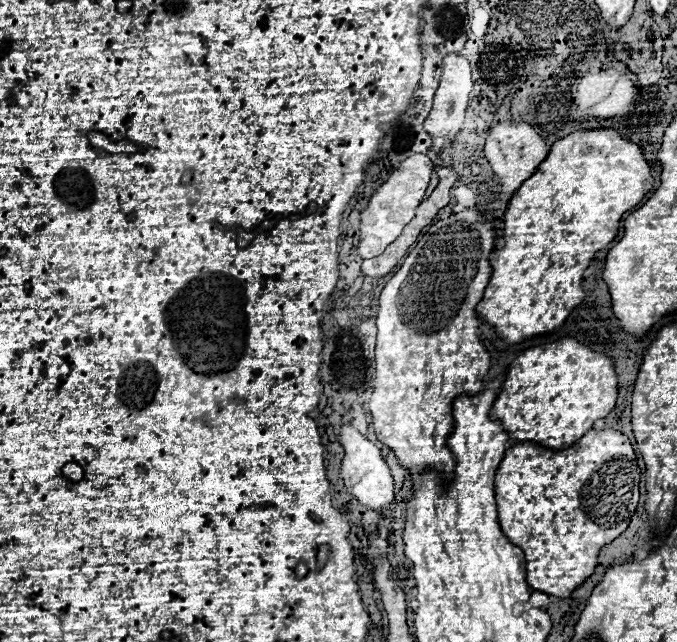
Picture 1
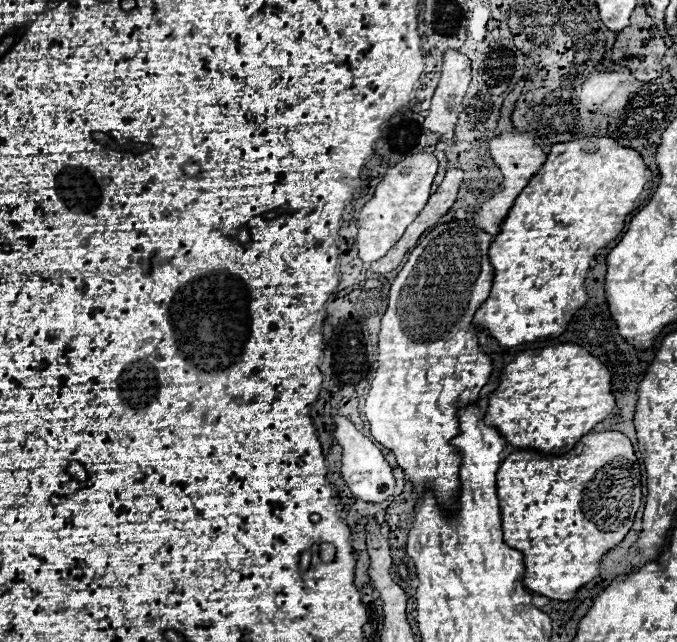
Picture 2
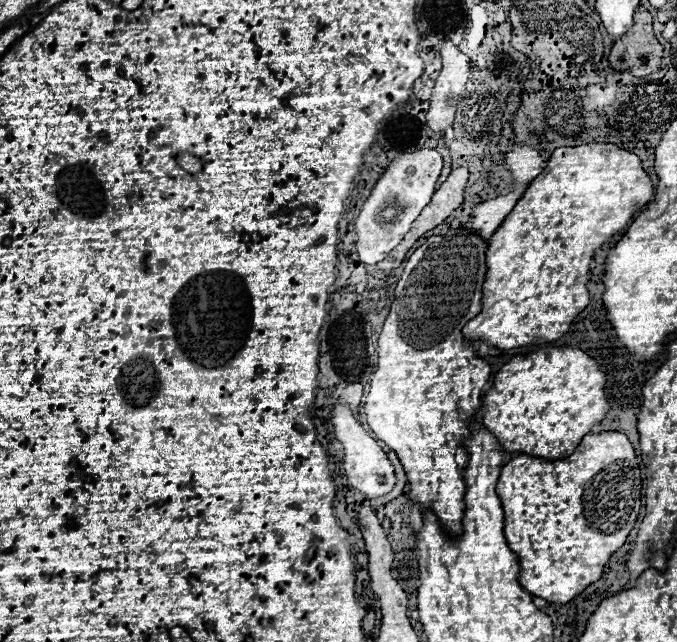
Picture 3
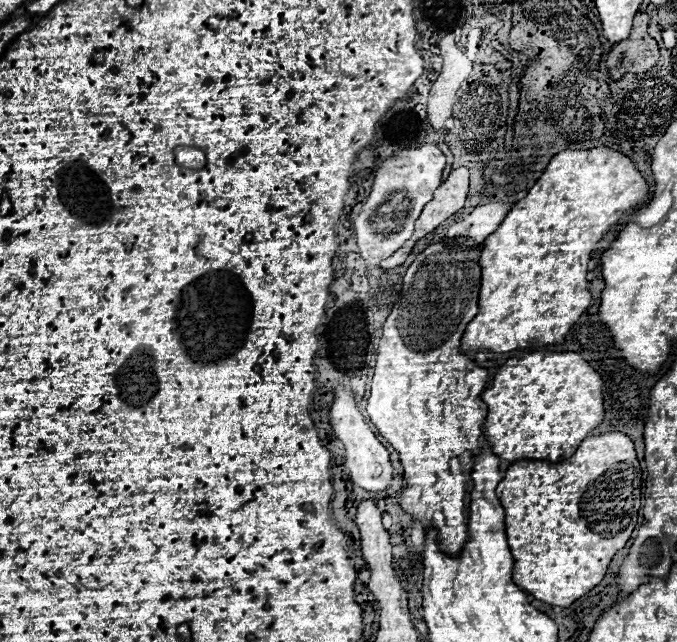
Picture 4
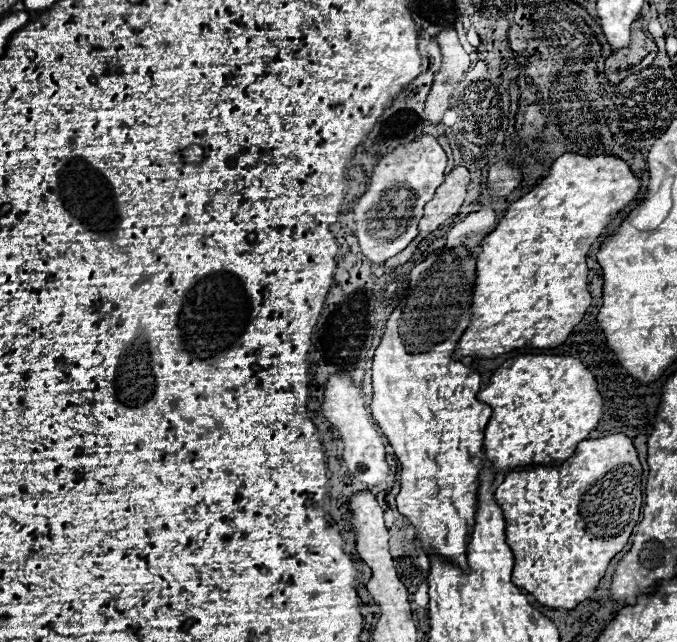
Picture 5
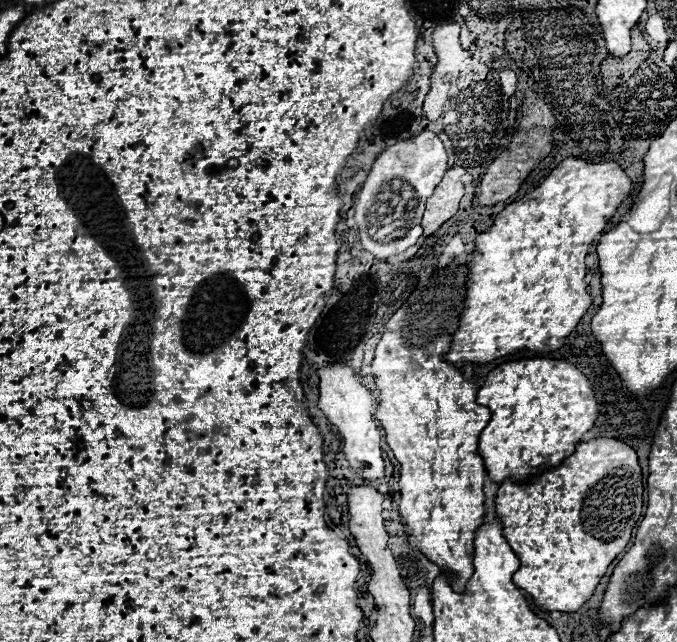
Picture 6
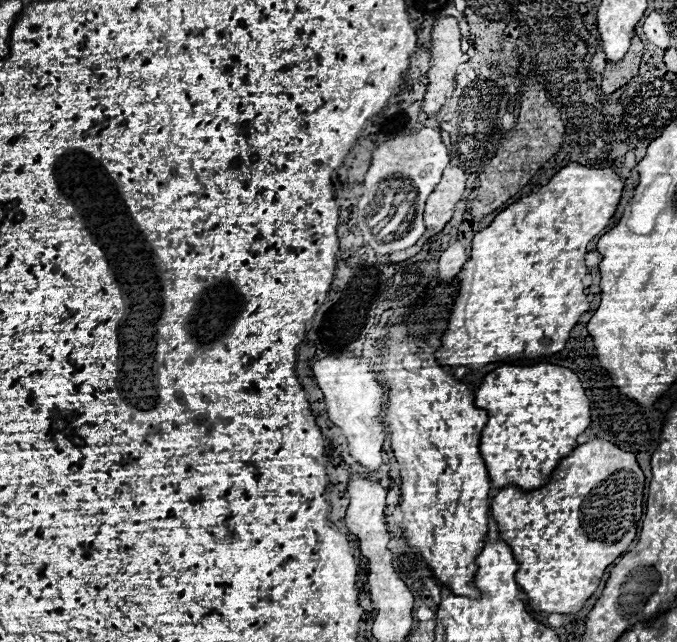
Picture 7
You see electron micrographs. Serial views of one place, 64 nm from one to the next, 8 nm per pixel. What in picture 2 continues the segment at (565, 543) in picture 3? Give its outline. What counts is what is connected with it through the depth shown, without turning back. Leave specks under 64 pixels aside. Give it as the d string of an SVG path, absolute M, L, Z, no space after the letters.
M590 432L564 456L544 456L530 450L512 452L498 470L498 498L504 542L524 554L524 586L534 594L566 602L584 584L594 580L600 574L602 556L616 548L634 524L626 518L636 518L640 508L640 478L638 458L622 432Z

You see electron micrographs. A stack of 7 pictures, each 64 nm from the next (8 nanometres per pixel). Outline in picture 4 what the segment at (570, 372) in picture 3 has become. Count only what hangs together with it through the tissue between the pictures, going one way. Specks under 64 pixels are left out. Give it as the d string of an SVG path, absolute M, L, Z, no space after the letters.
M542 350L542 352L532 352L532 354L528 354L528 356L524 356L522 358L522 354L520 356L514 356L514 358L508 358L508 362L496 372L496 376L494 376L494 380L492 380L492 384L490 384L490 388L486 388L482 394L480 394L480 398L488 404L488 418L486 418L486 422L484 422L484 434L486 434L486 440L490 442L490 448L492 448L492 454L496 454L498 458L500 458L500 462L510 462L510 464L514 464L514 462L520 462L520 460L546 460L546 462L552 462L552 464L558 464L558 462L562 462L562 460L568 460L574 452L576 452L576 448L580 446L580 442L602 422L602 418L604 418L604 398L602 398L602 378L600 378L600 374L590 366L590 364L586 364L586 360L580 356L580 354L576 354L576 352L548 352L548 350Z

